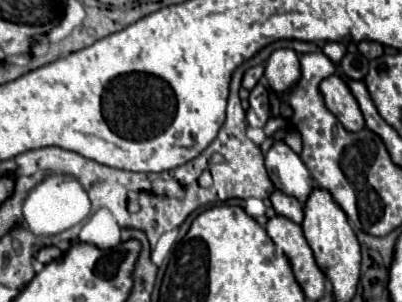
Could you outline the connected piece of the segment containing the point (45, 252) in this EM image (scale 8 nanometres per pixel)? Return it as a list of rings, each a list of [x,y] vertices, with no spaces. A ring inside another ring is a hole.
[[[45,247],[45,249],[41,249],[41,251],[37,253],[37,261],[41,261],[41,263],[49,263],[49,261],[61,257],[61,255],[63,255],[63,253],[61,253],[59,247]]]

